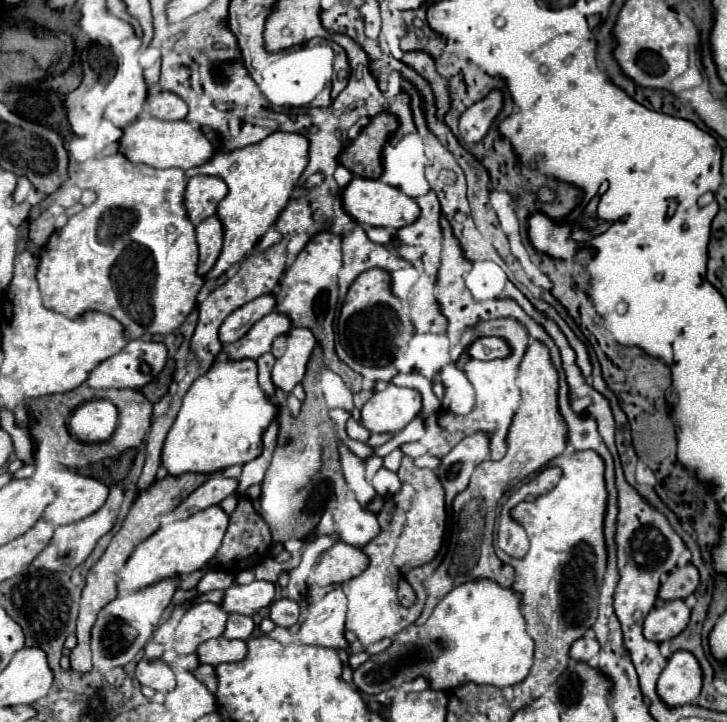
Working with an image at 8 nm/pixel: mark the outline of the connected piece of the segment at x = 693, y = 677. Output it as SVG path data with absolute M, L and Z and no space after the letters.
M677 650L671 654L669 664L659 676L657 690L659 696L669 706L689 704L699 696L703 682L703 670L697 658L687 650Z

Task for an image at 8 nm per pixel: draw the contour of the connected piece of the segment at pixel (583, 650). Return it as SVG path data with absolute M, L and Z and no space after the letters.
M583 636L571 646L571 658L589 662L599 652L599 642L593 636Z

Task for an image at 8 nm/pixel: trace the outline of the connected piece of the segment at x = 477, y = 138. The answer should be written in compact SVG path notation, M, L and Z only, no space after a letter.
M491 90L491 94L487 94L487 98L475 102L461 114L461 118L459 118L461 138L467 144L481 142L501 110L503 110L503 92Z

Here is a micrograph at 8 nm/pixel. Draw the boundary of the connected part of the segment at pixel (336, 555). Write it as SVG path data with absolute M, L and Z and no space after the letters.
M337 542L327 552L323 552L321 560L315 564L313 582L319 586L341 584L359 576L367 566L369 558L367 554L363 554L361 548Z

